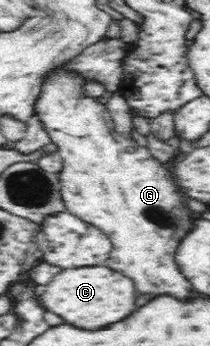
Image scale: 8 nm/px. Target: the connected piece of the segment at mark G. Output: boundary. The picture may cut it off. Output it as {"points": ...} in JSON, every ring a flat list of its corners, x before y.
{"points":[[60,66,45,79,42,93,35,103,35,113,40,115,46,135,58,146,57,153,63,159,59,180,66,211,86,223,96,225,112,239,112,251,106,265,114,271,126,273,126,277,134,281,138,295,172,295,186,301,192,297,192,287,174,261,174,247,178,247,182,237,192,229,192,219,184,197,175,185,170,166,164,166,154,159,147,146,140,146,136,140,118,134,106,106,97,98,82,94,80,87,84,85,80,76,72,76,64,72,64,66]]}

